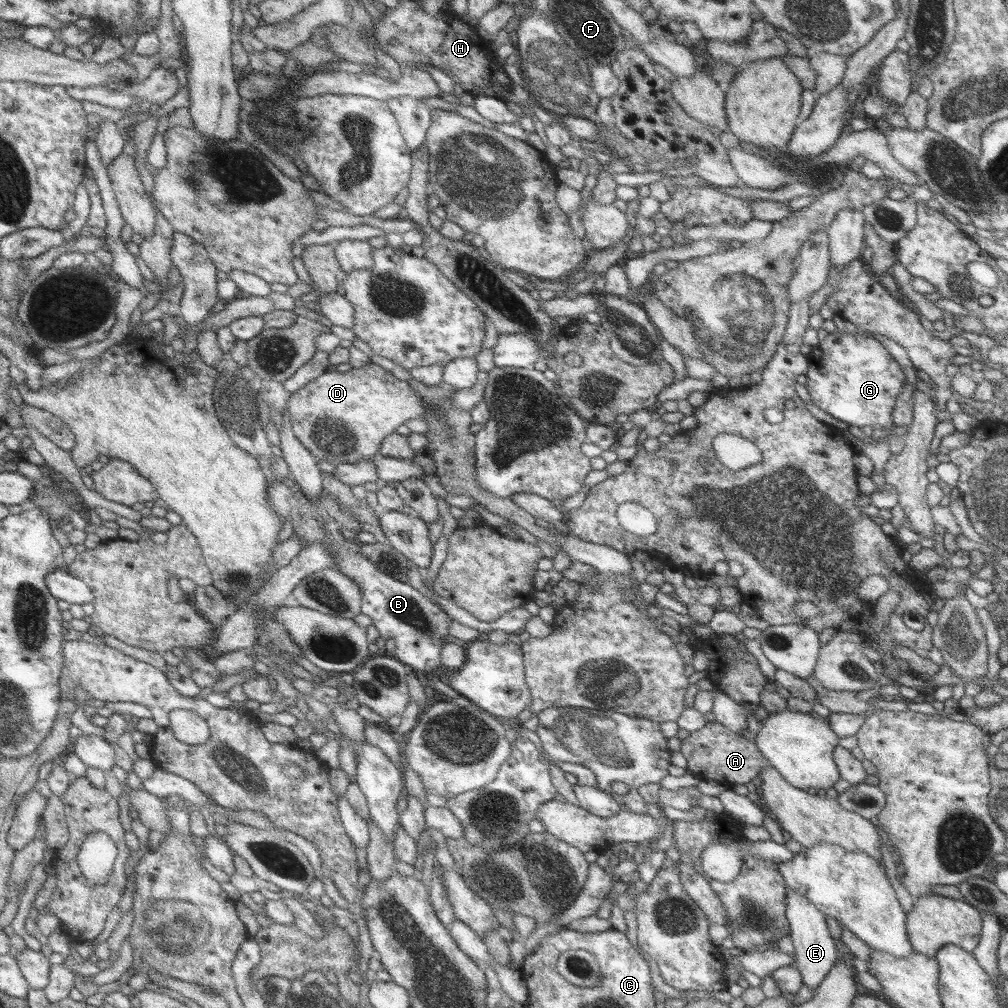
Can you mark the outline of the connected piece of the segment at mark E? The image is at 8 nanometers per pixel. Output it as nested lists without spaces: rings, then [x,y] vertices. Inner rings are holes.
[[[787,888],[785,915],[795,952],[794,965],[801,974],[802,984],[815,991],[839,959],[836,942],[828,931],[824,914],[820,913],[805,896],[789,888]]]

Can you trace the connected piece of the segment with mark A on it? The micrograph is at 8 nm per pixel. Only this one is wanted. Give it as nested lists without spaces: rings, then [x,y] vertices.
[[[707,721],[700,730],[691,732],[681,740],[680,750],[688,762],[686,771],[702,780],[715,780],[727,787],[746,785],[758,777],[762,769],[770,767],[754,741],[728,730],[718,721]]]

